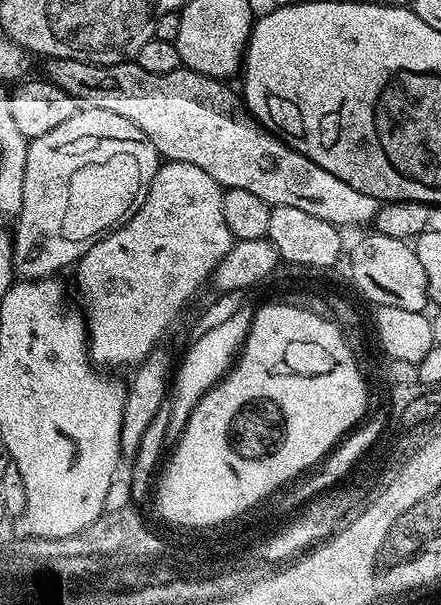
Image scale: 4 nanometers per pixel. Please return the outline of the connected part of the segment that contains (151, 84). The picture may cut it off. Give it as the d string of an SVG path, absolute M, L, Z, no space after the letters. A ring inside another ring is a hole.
M47 58L45 64L46 81L61 88L61 92L69 92L69 96L73 96L84 107L92 106L105 112L113 112L117 116L125 116L125 120L141 128L155 151L166 161L197 164L197 168L209 172L213 180L217 180L220 186L228 190L242 188L244 192L253 192L253 196L261 196L261 200L265 200L270 207L301 208L301 212L309 212L309 216L317 216L317 220L325 220L340 228L363 226L366 222L368 225L377 216L380 199L345 184L345 180L333 176L331 172L325 172L325 168L294 150L290 142L268 129L247 109L242 97L236 91L234 94L227 87L226 81L186 68L164 74L145 72L145 68L141 68L133 60L118 62L112 66L98 66L81 60Z

